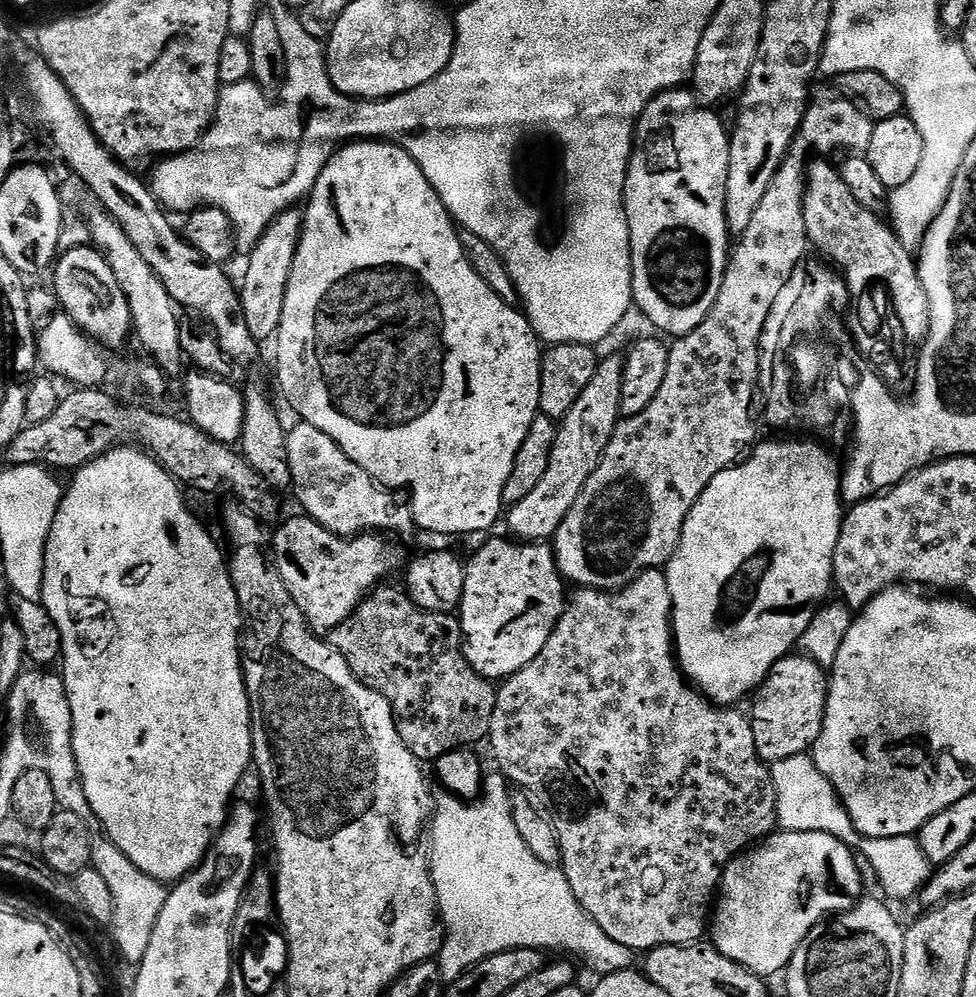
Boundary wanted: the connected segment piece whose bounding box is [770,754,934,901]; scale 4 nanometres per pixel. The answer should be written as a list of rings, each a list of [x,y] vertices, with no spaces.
[[[811,755],[786,758],[771,765],[770,771],[776,791],[778,824],[783,831],[834,834],[834,838],[838,838],[847,848],[852,849],[861,861],[868,860],[881,890],[885,892],[883,895],[889,901],[919,897],[924,885],[932,877],[934,865],[926,858],[926,854],[922,854],[922,846],[916,836],[866,838],[858,834],[854,822],[850,822],[850,814],[844,809],[844,801],[828,781],[826,774],[818,770]]]

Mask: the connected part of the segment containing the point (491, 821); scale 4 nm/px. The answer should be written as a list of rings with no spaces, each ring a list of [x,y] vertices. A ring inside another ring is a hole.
[[[487,739],[474,748],[487,773],[482,795],[471,802],[451,794],[437,795],[430,821],[430,867],[443,932],[438,963],[444,981],[456,980],[478,962],[515,948],[561,948],[561,953],[581,956],[597,977],[629,971],[637,963],[637,953],[614,942],[586,914],[570,890],[563,867],[534,858],[522,842],[512,817],[510,785],[497,770],[494,746]]]

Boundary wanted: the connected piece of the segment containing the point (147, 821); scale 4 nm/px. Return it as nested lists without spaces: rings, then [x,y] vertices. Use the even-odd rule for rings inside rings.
[[[121,446],[119,448],[111,448],[106,454],[102,454],[96,460],[92,460],[89,464],[83,464],[81,468],[75,469],[72,485],[63,489],[60,498],[60,509],[54,518],[54,526],[50,530],[50,538],[46,546],[46,558],[44,559],[44,594],[42,603],[44,609],[47,610],[54,618],[54,622],[58,626],[58,630],[62,634],[62,677],[65,682],[66,694],[69,696],[70,712],[73,714],[73,750],[74,758],[77,759],[78,770],[81,774],[82,786],[85,787],[86,798],[89,799],[90,809],[94,810],[99,827],[103,835],[111,840],[114,846],[118,846],[118,850],[122,850],[122,854],[126,854],[126,858],[130,858],[130,862],[134,862],[134,866],[138,866],[138,870],[142,870],[142,874],[150,874],[150,878],[161,882],[179,882],[194,871],[199,864],[204,861],[204,855],[208,853],[208,849],[214,843],[214,830],[223,828],[224,823],[228,821],[230,805],[233,803],[232,795],[236,792],[236,787],[240,784],[240,779],[253,767],[252,762],[252,711],[250,710],[250,702],[248,701],[248,691],[244,685],[244,665],[242,663],[242,629],[244,627],[244,618],[240,615],[240,603],[238,602],[238,594],[232,585],[232,575],[228,572],[228,560],[223,547],[216,545],[216,540],[210,533],[204,529],[204,524],[188,509],[188,504],[184,501],[185,489],[176,481],[171,474],[160,465],[160,463],[145,452],[139,446]],[[92,607],[92,612],[96,615],[96,632],[100,636],[104,636],[113,628],[116,633],[112,636],[112,641],[107,644],[104,640],[96,640],[92,644],[92,636],[88,633],[88,628],[79,620],[76,615],[83,608]]]

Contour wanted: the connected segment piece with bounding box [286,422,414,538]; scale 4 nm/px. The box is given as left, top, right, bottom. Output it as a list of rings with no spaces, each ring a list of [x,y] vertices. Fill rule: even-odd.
[[[296,422],[296,425],[287,429],[286,438],[286,458],[290,462],[290,474],[292,475],[291,491],[296,492],[296,500],[301,504],[303,511],[311,520],[318,523],[331,532],[336,532],[339,536],[353,537],[361,534],[368,534],[375,530],[380,534],[395,534],[397,537],[408,536],[414,532],[414,521],[411,507],[407,503],[399,504],[395,500],[393,493],[389,489],[379,485],[372,479],[358,462],[354,462],[330,438],[330,434],[322,434],[318,426],[310,426],[303,422]]]

